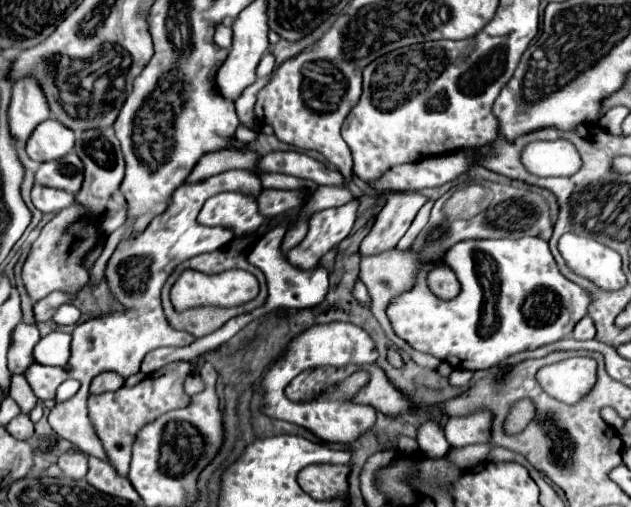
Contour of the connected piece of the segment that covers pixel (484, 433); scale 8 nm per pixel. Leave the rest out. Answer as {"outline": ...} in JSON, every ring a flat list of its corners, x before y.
{"outline":[[486,412,470,414,464,418,450,418,444,428,450,448,462,448,470,444,488,442,490,438,490,418]]}

